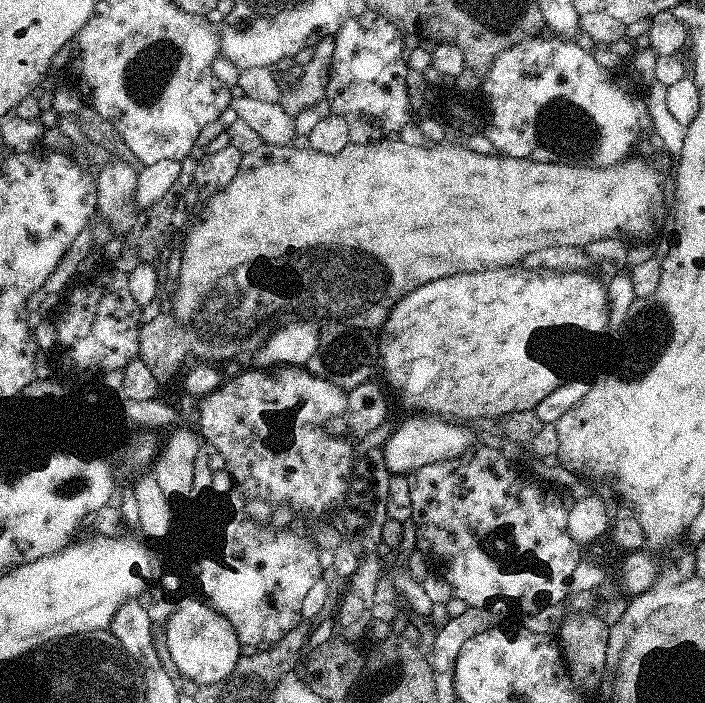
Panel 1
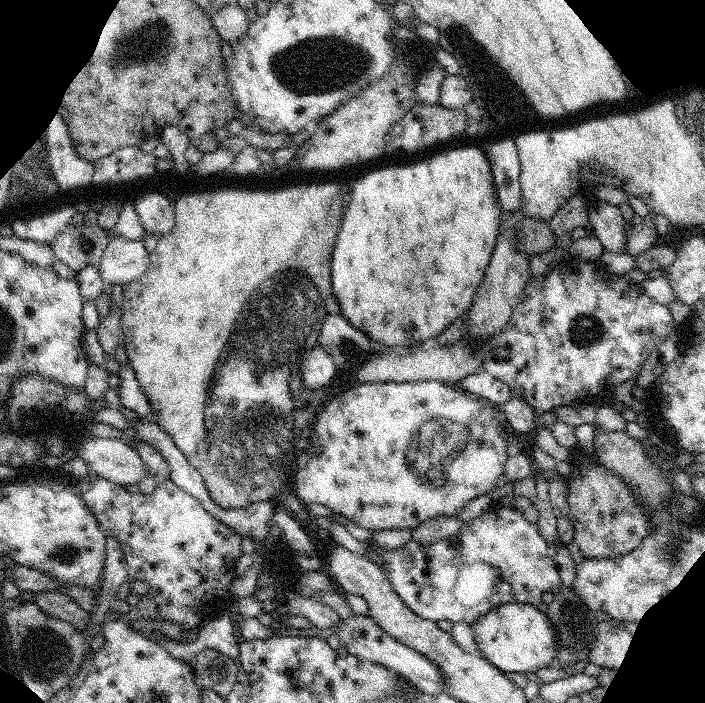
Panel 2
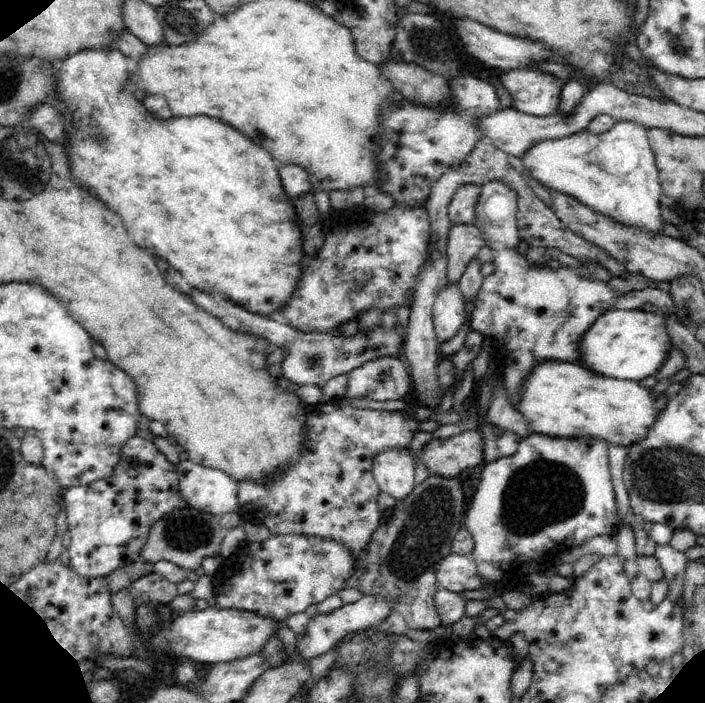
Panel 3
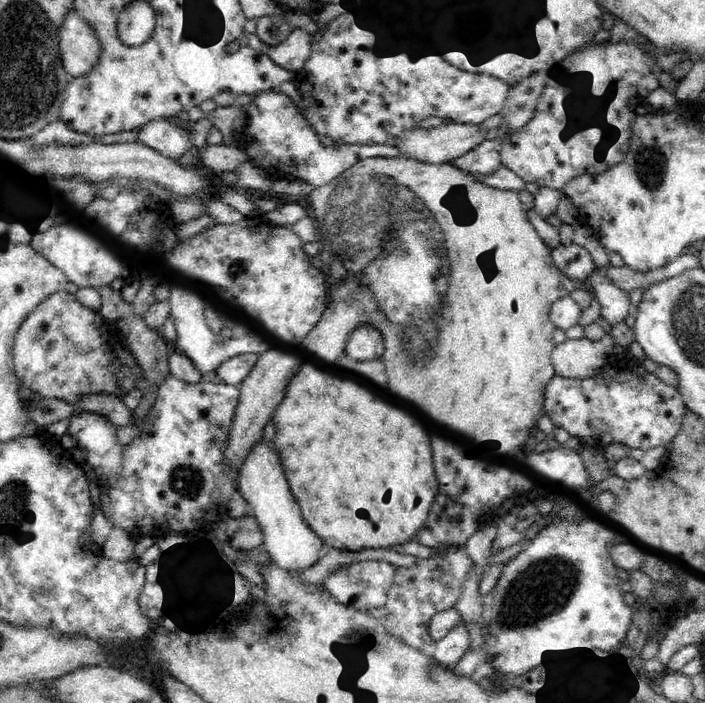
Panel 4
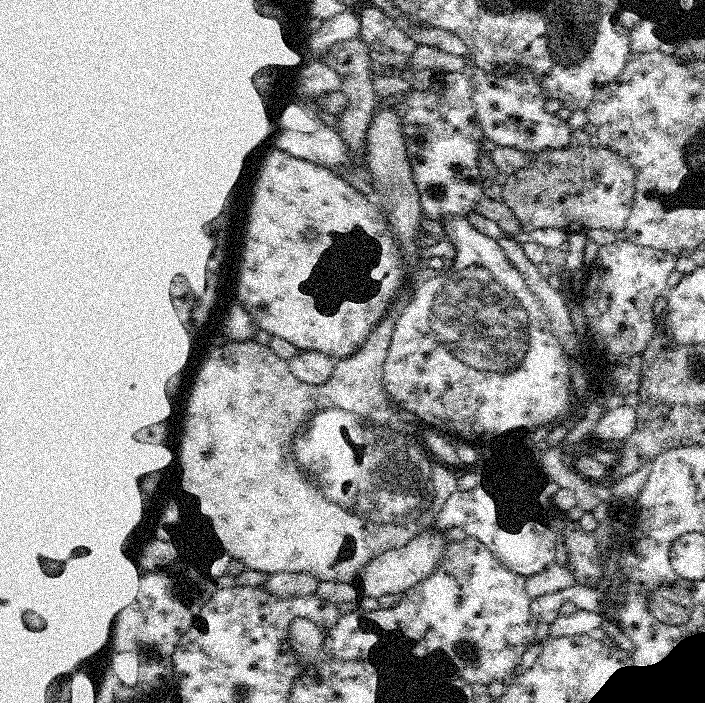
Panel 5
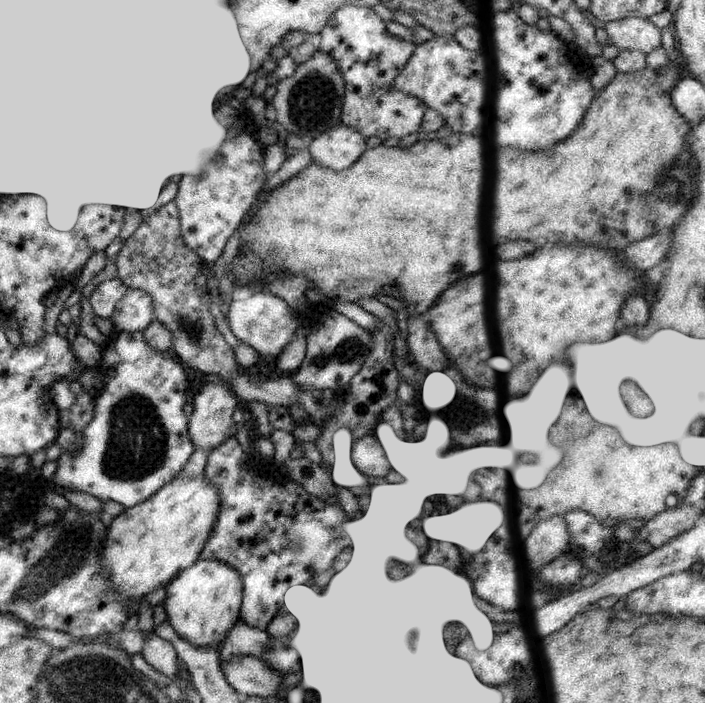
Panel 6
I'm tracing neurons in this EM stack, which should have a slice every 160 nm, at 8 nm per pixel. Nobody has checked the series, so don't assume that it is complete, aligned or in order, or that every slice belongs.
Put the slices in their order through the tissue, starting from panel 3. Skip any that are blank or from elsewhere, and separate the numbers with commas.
3, 6, 1, 2, 4, 5

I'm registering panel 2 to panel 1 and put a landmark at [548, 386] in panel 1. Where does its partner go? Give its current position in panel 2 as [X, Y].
[491, 195]

